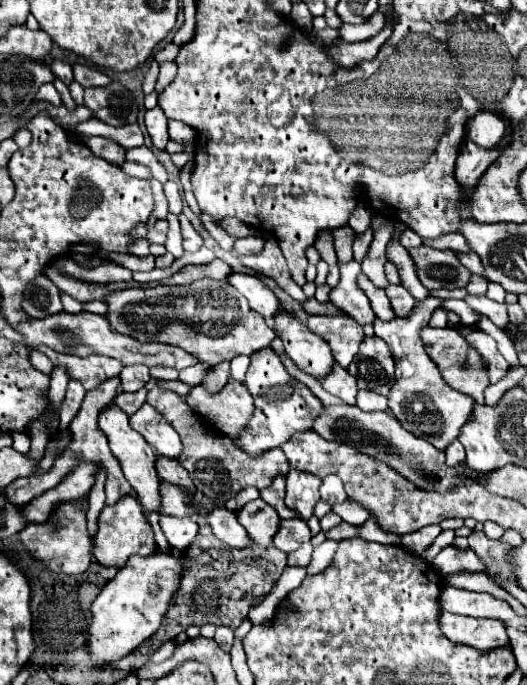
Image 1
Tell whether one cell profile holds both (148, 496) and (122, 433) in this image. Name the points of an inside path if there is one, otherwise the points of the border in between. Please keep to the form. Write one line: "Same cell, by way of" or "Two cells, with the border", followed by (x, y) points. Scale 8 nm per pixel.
Same cell, by way of (144, 463)

